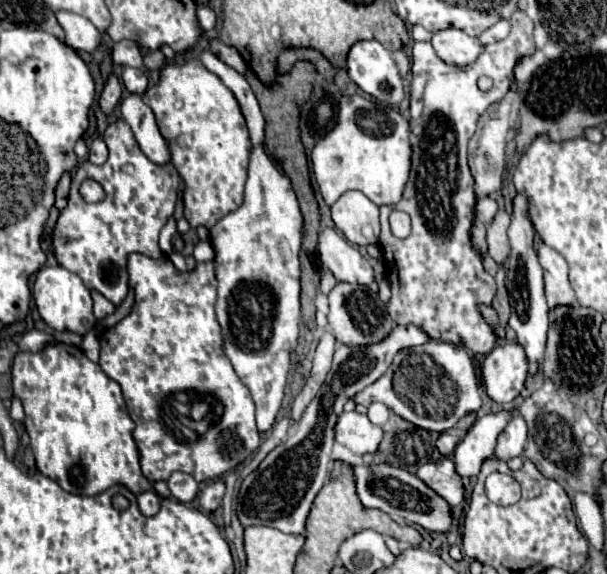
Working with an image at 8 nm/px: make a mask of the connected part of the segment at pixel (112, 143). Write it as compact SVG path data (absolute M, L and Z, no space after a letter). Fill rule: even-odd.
M124 119L108 125L104 141L110 151L108 161L104 165L90 165L84 161L72 177L68 205L60 211L52 233L52 249L54 257L58 251L58 265L74 271L82 277L86 287L96 289L108 301L120 305L128 295L128 255L142 253L152 259L162 257L158 235L174 213L180 175L172 165L152 163L138 147L134 133ZM88 177L104 187L104 201L86 203L80 197L78 187Z

